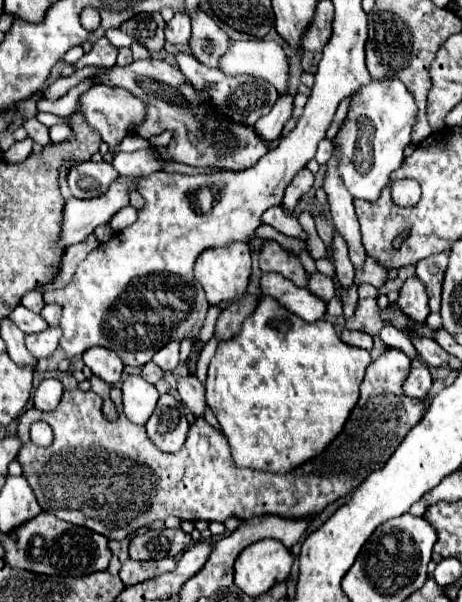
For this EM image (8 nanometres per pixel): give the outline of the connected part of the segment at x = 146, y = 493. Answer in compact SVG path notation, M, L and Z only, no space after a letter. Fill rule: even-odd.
M388 349L372 361L360 385L360 399L342 433L338 433L320 455L286 473L236 467L226 437L204 417L194 419L180 451L162 453L148 439L142 425L128 421L116 385L110 389L110 399L118 407L116 423L110 423L102 415L100 395L80 389L64 391L60 405L50 413L38 409L24 411L22 417L18 417L22 449L16 459L22 465L22 475L32 485L42 511L62 517L68 523L84 525L114 541L124 541L140 527L154 521L166 521L168 515L184 521L220 523L228 517L244 521L258 515L310 519L322 513L332 501L350 495L360 481L380 469L408 431L422 419L430 401L444 389L444 381L434 379L434 385L424 399L412 399L404 395L402 389L408 373L410 359L398 349ZM376 405L388 405L386 425L382 425L382 415L378 425ZM36 421L46 421L54 429L54 443L48 449L30 441L30 425ZM112 441L116 441L116 447L110 447Z

